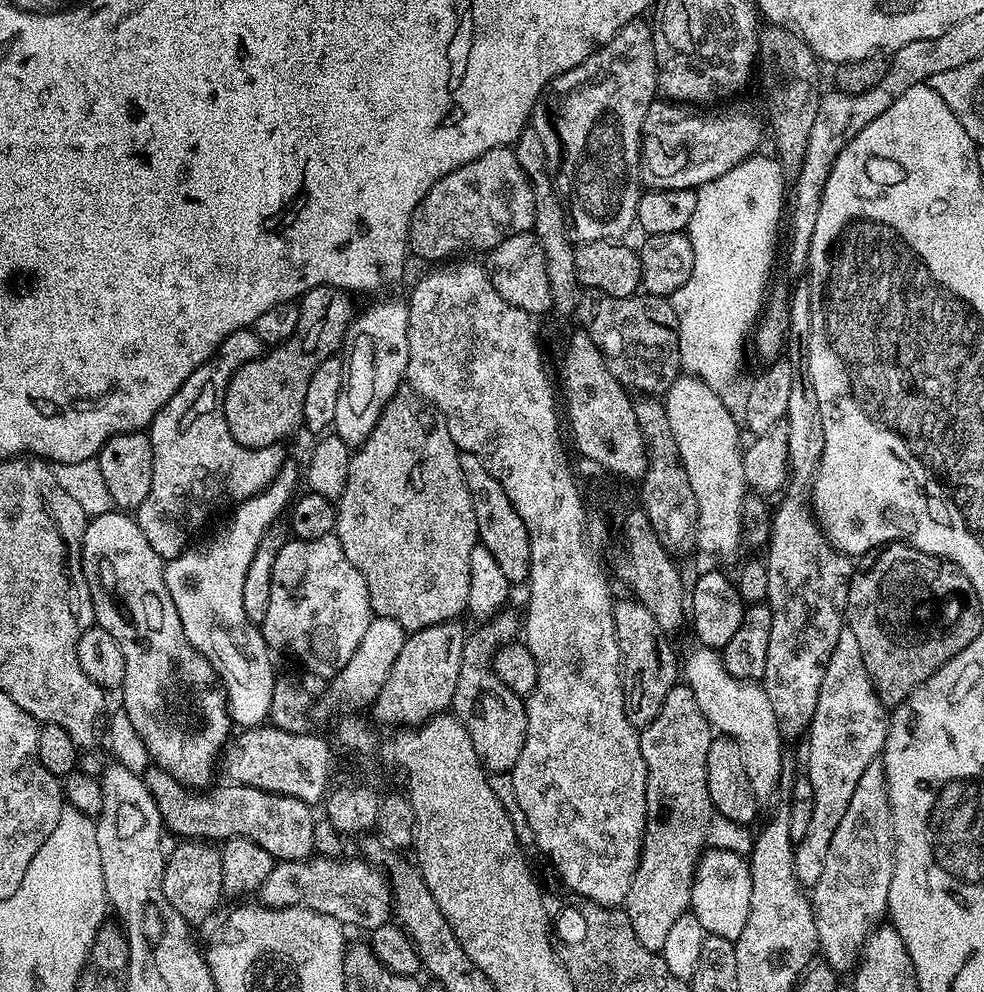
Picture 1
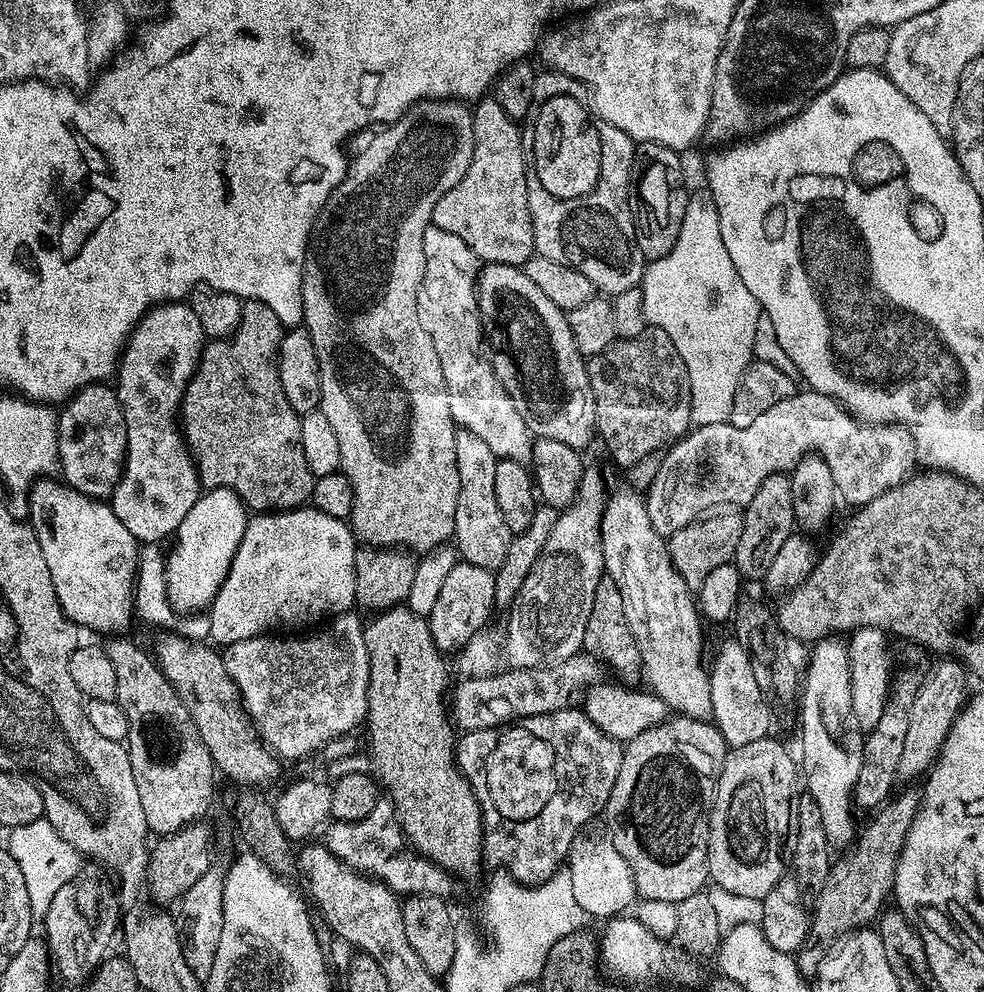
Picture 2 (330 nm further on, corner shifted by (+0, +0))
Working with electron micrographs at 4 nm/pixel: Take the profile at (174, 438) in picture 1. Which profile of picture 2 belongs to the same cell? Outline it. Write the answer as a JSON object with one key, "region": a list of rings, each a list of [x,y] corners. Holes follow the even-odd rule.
{"region":[[[173,302],[150,308],[136,323],[120,354],[120,363],[114,373],[114,387],[126,422],[126,454],[124,472],[112,491],[110,503],[114,514],[118,514],[118,522],[122,522],[122,526],[126,526],[126,530],[130,530],[130,534],[134,534],[141,545],[156,544],[167,536],[168,539],[175,537],[178,526],[182,526],[182,518],[186,518],[190,506],[194,506],[194,502],[202,495],[196,465],[192,463],[188,446],[178,427],[178,413],[186,386],[197,362],[204,355],[205,343],[206,337],[202,322],[198,322],[198,314],[194,314],[187,302]]]}

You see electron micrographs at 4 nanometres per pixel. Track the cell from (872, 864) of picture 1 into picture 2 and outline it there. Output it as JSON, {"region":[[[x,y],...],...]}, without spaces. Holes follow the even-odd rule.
{"region":[[[940,658],[929,672],[923,673],[920,689],[916,691],[914,702],[910,706],[910,727],[906,729],[906,742],[902,745],[902,758],[898,761],[897,777],[901,781],[911,776],[921,776],[936,763],[940,748],[944,744],[946,734],[950,734],[950,726],[966,703],[964,696],[964,676],[966,669],[959,659]]]}

